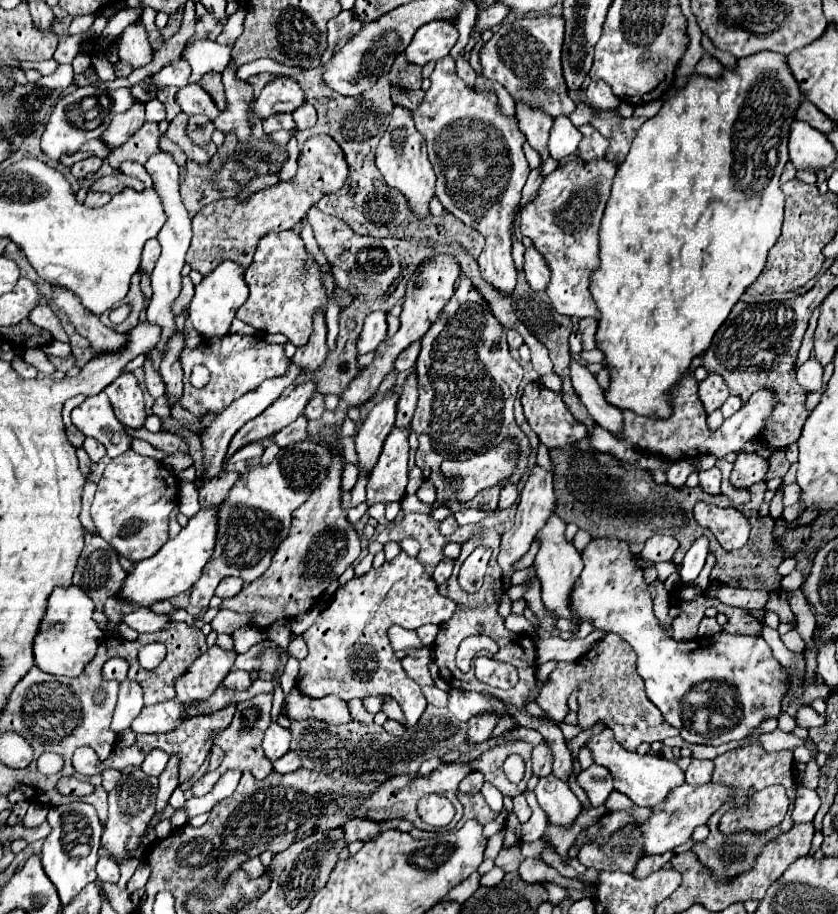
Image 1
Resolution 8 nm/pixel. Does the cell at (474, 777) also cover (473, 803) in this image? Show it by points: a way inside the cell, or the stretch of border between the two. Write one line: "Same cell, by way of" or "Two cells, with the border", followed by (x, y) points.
Two cells, with the border (458, 791), (471, 794), (476, 794), (477, 792), (481, 791)

